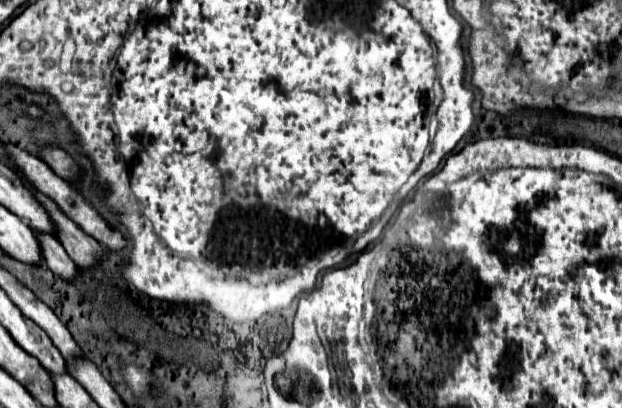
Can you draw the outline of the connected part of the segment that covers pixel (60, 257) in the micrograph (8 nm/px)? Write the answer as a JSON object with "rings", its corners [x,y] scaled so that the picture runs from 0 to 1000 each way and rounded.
{"rings":[[[59,571],[63,591],[66,591],[66,605],[69,605],[69,625],[72,625],[72,645],[76,654],[95,674],[101,689],[108,694],[117,694],[121,679],[127,674],[124,664],[124,650],[114,640],[114,630],[108,625],[108,615],[101,610],[101,600],[82,581],[82,576],[69,576],[69,571]]]}

